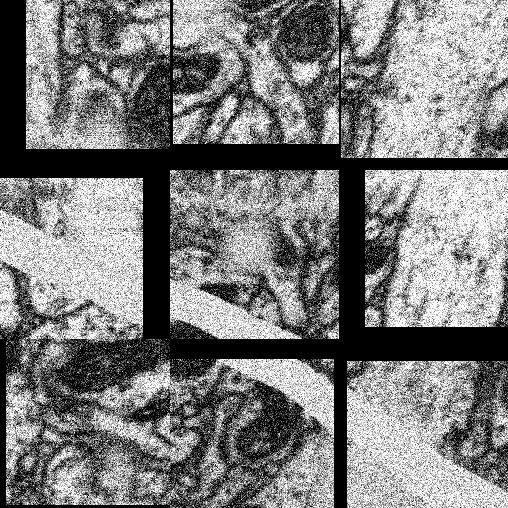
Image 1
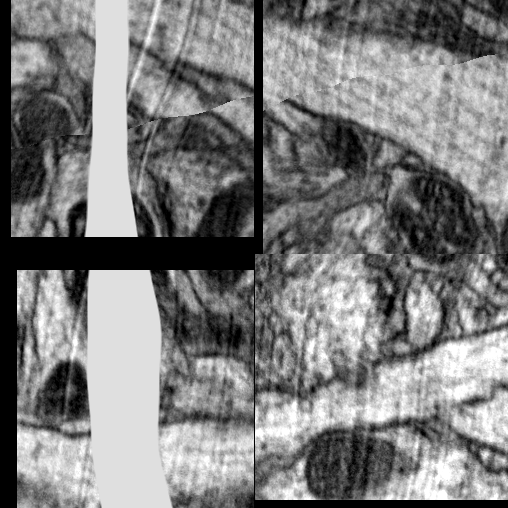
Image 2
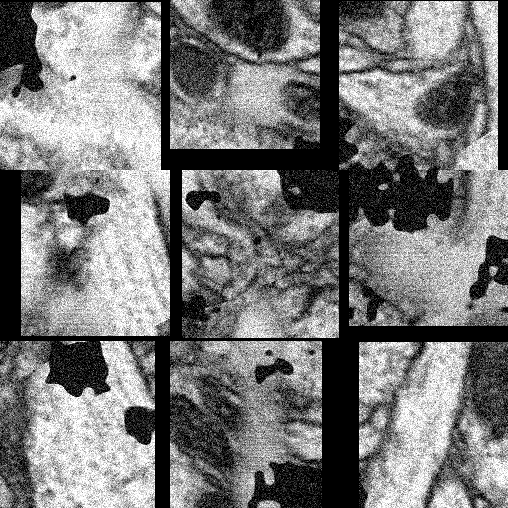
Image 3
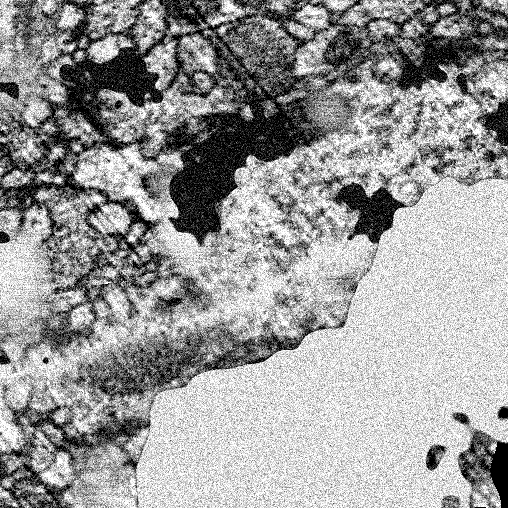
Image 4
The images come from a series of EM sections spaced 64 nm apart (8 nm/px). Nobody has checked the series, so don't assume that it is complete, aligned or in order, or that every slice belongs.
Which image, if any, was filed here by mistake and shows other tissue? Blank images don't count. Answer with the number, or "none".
4

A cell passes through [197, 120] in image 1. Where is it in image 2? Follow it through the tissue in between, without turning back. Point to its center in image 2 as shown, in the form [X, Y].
[218, 303]

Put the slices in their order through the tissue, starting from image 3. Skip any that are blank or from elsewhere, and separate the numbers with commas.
3, 2, 1

